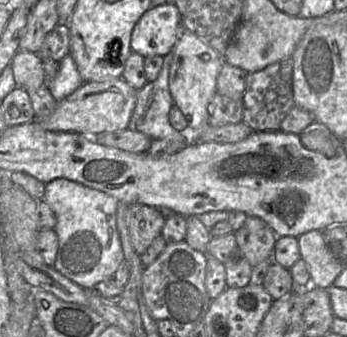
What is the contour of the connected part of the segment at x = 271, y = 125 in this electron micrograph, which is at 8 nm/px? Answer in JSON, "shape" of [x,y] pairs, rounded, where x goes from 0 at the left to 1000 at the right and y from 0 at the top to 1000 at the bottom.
{"shape":[[[821,172],[755,208],[715,217],[697,288],[700,350],[729,392],[804,389],[818,395],[865,395],[908,359],[905,344],[862,318],[844,285],[844,178]]]}

